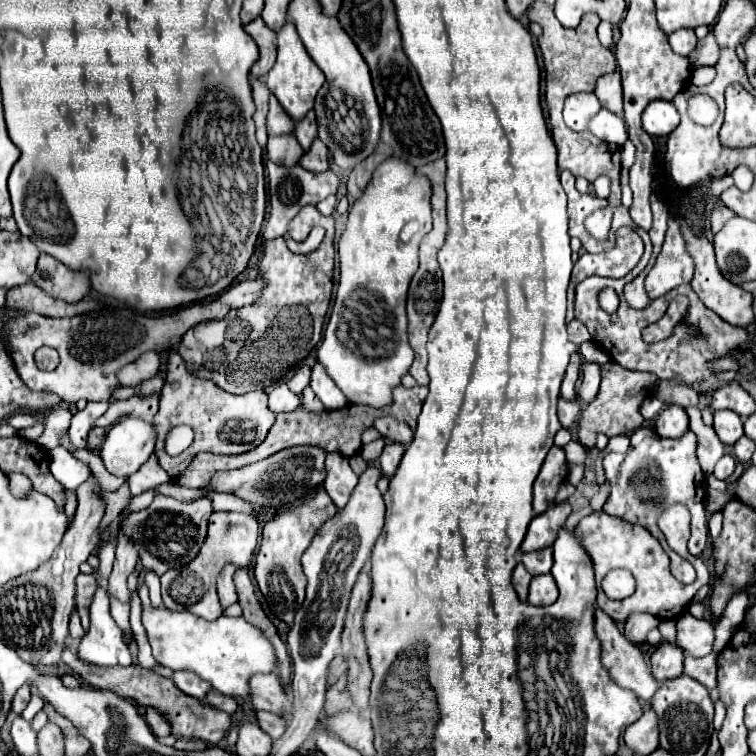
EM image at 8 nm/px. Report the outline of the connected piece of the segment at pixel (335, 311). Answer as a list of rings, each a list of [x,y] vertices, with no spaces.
[[[388,157],[376,167],[362,197],[354,201],[348,213],[346,231],[338,241],[340,255],[340,281],[336,301],[326,325],[324,339],[318,347],[318,361],[326,367],[338,389],[352,405],[368,405],[374,409],[386,407],[392,401],[392,389],[400,385],[402,375],[414,361],[412,347],[406,333],[406,293],[412,275],[418,269],[418,245],[432,229],[430,217],[430,179],[416,175],[412,165]]]

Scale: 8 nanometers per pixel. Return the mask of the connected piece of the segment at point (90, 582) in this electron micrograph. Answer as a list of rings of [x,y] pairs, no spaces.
[[[84,573],[78,575],[78,579],[76,579],[76,607],[82,617],[84,629],[88,629],[88,607],[90,607],[96,587],[98,587],[98,583],[96,583],[94,575],[84,575]]]

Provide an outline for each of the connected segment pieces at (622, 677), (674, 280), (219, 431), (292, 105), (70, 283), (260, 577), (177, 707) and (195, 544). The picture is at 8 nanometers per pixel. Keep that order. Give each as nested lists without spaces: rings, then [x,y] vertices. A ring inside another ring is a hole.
[[[596,607],[596,619],[594,619],[594,631],[596,637],[602,641],[602,665],[606,667],[606,671],[610,673],[610,677],[614,677],[614,681],[618,681],[618,685],[622,685],[622,689],[630,689],[636,693],[638,699],[642,701],[650,701],[654,691],[660,687],[658,681],[654,681],[652,673],[650,673],[650,665],[646,663],[646,659],[642,657],[642,651],[632,645],[616,627],[616,623],[610,619],[610,615],[606,615],[602,609]]]
[[[670,213],[668,233],[666,233],[662,251],[656,257],[656,263],[644,281],[648,297],[656,299],[682,283],[690,283],[692,271],[694,271],[694,263],[686,251],[680,225],[676,221],[676,215]]]
[[[172,351],[168,355],[166,363],[166,381],[160,393],[160,409],[154,415],[154,427],[156,427],[156,455],[160,461],[160,467],[170,475],[178,477],[182,469],[190,465],[190,459],[200,451],[220,453],[220,455],[236,455],[246,453],[254,447],[258,447],[264,439],[268,429],[274,425],[274,413],[268,409],[268,397],[264,391],[254,391],[246,395],[232,395],[222,391],[212,381],[198,379],[186,371],[184,359]],[[174,425],[190,425],[194,431],[192,445],[182,451],[176,457],[170,457],[164,451],[164,439],[170,427]]]
[[[288,21],[278,31],[278,59],[276,59],[274,67],[270,69],[270,73],[266,77],[268,89],[276,95],[276,99],[284,107],[284,111],[298,123],[314,107],[314,99],[316,99],[316,93],[320,91],[322,83],[324,83],[324,73],[320,71],[320,67],[308,55],[304,43],[300,41],[300,37],[296,33],[294,23]]]
[[[42,253],[38,259],[32,283],[46,291],[50,297],[62,299],[66,303],[78,303],[90,293],[86,271],[70,271],[66,265],[46,253]]]
[[[320,489],[312,501],[308,501],[302,507],[296,507],[292,511],[278,513],[262,529],[262,543],[260,543],[260,551],[256,555],[254,577],[258,581],[258,587],[260,587],[262,595],[268,601],[268,607],[286,625],[292,625],[294,613],[302,607],[302,601],[304,601],[306,575],[302,573],[300,557],[306,551],[306,547],[310,545],[310,539],[314,537],[314,533],[324,525],[324,521],[334,517],[336,511],[338,509],[330,501],[328,493],[324,489]]]
[[[66,647],[62,651],[62,661],[72,669],[72,673],[76,673],[90,687],[108,689],[108,691],[114,691],[118,695],[132,697],[142,707],[152,707],[152,709],[158,709],[160,713],[166,713],[166,717],[170,717],[170,727],[172,727],[174,737],[202,739],[210,745],[216,745],[224,739],[228,727],[232,725],[232,717],[228,713],[222,713],[220,709],[210,709],[210,705],[202,705],[202,701],[192,699],[190,695],[182,693],[170,677],[156,675],[154,671],[142,669],[136,663],[128,665],[128,667],[116,665],[116,667],[110,667],[110,669],[102,669],[100,665],[86,665],[86,661],[82,661],[78,657],[78,653],[70,647]]]
[[[156,493],[154,501],[146,509],[124,515],[118,533],[126,533],[130,541],[138,545],[138,555],[146,569],[154,571],[156,575],[164,575],[168,569],[180,569],[188,565],[190,559],[198,555],[206,539],[206,527],[210,515],[212,515],[212,501],[206,497],[194,503],[180,503],[170,495]]]

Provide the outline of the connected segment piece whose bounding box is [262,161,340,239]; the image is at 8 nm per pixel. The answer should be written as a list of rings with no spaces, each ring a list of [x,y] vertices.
[[[266,161],[266,173],[268,173],[268,205],[270,205],[270,213],[268,213],[268,219],[266,219],[264,229],[262,229],[264,239],[276,239],[276,237],[288,235],[290,221],[296,217],[296,213],[304,205],[316,205],[322,199],[326,199],[328,195],[336,195],[338,185],[340,185],[340,177],[332,169],[326,171],[326,173],[312,173],[312,171],[302,169],[300,165],[296,165],[292,169],[286,169],[282,165]]]

